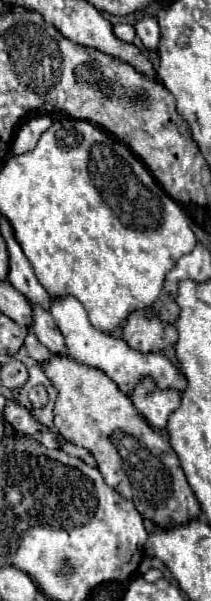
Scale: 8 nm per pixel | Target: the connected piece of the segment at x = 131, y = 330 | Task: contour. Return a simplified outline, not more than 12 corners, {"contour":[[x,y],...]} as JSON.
{"contour":[[152,309],[128,317],[122,339],[150,353],[174,347],[178,331]]}

